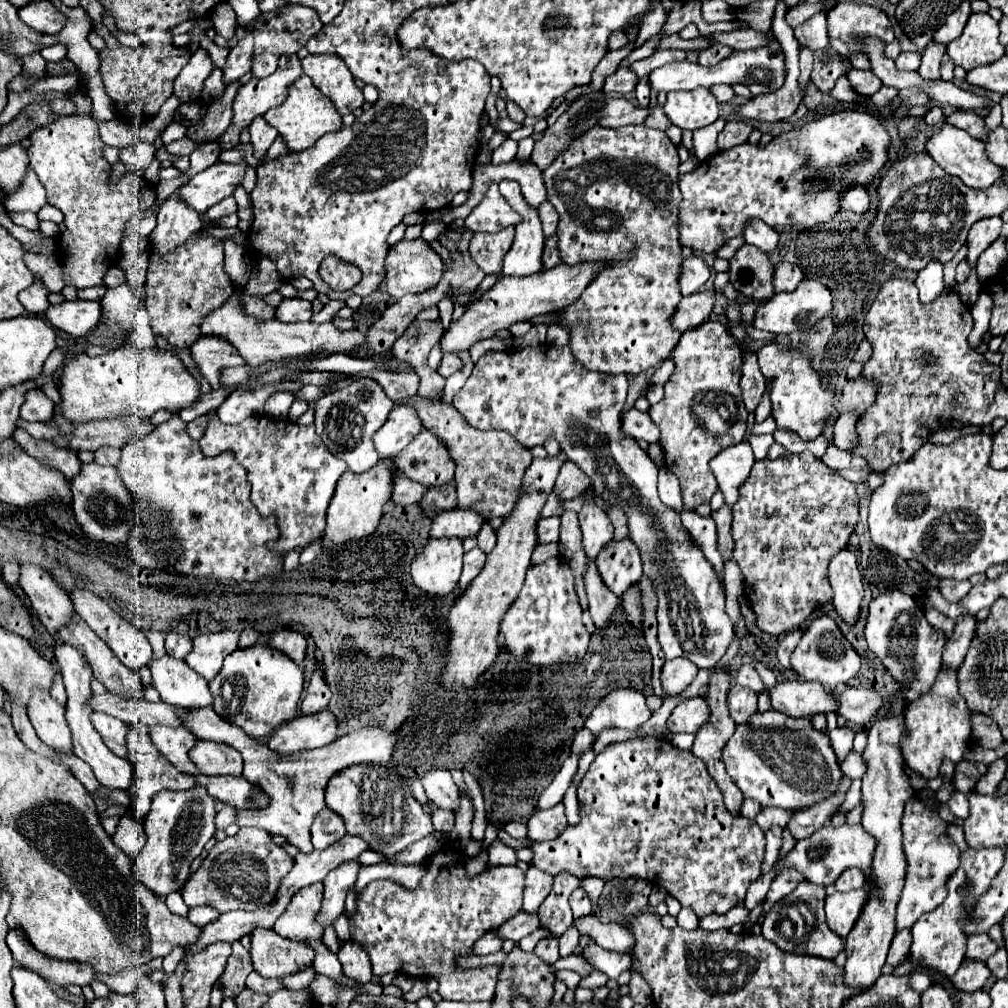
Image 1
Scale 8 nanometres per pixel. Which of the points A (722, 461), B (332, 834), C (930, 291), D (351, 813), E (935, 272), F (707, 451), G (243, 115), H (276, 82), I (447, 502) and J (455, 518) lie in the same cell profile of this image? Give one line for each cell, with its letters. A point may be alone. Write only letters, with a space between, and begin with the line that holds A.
A
B
C E
D
F
G H
I
J

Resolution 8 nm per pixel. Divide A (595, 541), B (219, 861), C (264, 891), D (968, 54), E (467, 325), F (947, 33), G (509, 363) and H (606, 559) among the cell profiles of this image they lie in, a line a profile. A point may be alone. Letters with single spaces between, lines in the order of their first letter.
A
B C
D
E
F
G
H

